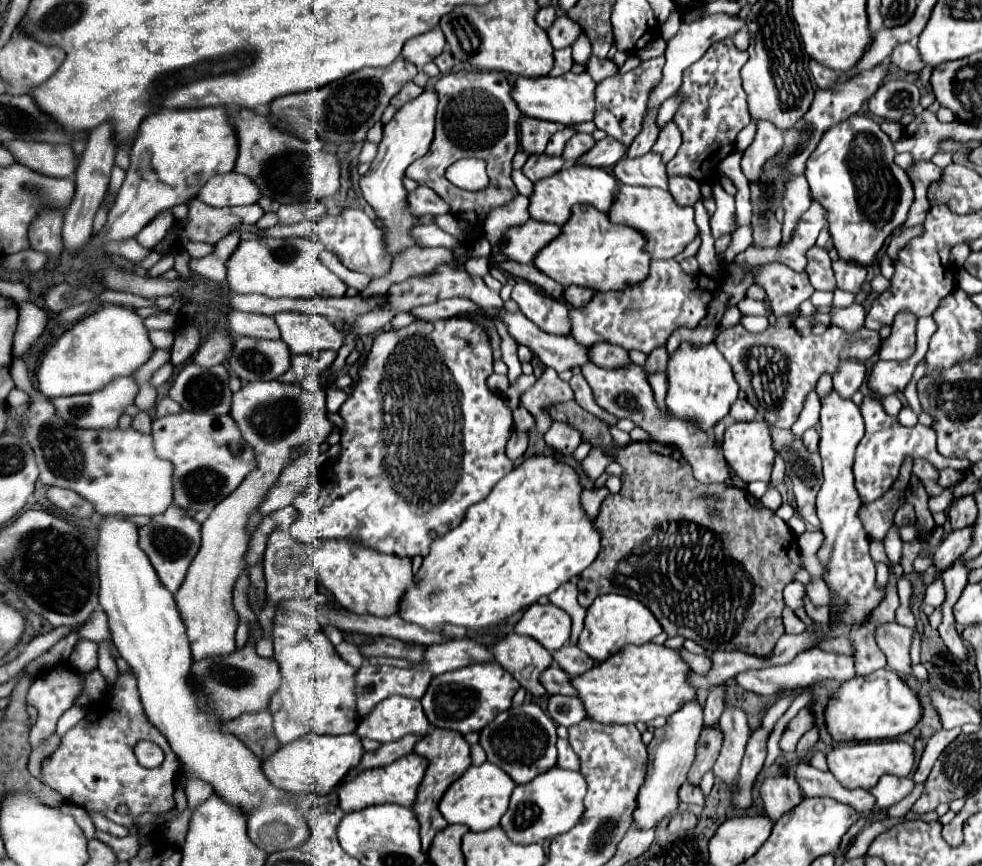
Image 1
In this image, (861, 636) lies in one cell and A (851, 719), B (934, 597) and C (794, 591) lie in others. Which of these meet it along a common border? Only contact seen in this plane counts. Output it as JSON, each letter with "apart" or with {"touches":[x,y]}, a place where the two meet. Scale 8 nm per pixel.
{"A":{"touches":[872,672]},"B":"apart","C":"apart"}

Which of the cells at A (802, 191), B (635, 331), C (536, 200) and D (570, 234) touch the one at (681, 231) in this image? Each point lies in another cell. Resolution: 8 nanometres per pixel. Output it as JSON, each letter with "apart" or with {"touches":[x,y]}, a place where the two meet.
{"A":"apart","B":{"touches":[662,258]},"C":{"touches":[614,198]},"D":{"touches":[633,228]}}

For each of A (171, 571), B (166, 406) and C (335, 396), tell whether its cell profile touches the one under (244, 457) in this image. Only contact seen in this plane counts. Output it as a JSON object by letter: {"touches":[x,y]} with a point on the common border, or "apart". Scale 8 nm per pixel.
{"A":{"touches":[182,508]},"B":{"touches":[167,415]},"C":"apart"}

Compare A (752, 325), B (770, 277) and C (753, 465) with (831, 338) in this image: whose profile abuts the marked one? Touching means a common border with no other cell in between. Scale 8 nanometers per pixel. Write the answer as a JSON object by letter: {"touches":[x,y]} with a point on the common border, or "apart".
{"A":{"touches":[752,332]},"B":{"touches":[787,313]},"C":{"touches":[764,420]}}

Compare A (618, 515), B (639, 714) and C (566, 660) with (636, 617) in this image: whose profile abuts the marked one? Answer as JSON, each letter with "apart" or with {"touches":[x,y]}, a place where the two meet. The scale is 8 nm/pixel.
{"A":{"touches":[633,598]},"B":{"touches":[621,649]},"C":{"touches":[585,653]}}

